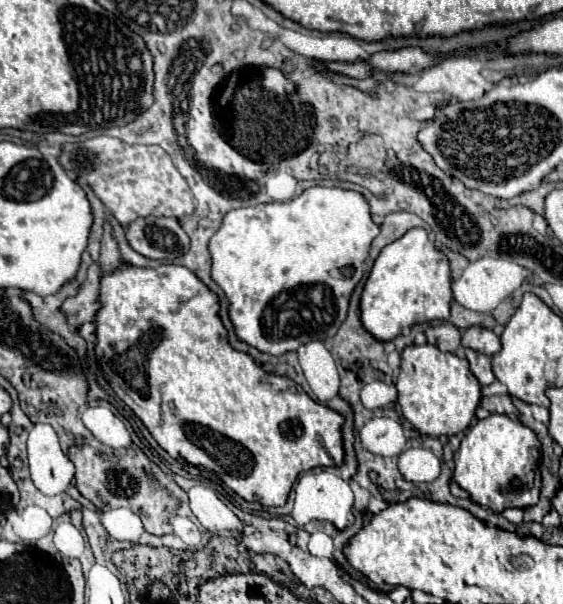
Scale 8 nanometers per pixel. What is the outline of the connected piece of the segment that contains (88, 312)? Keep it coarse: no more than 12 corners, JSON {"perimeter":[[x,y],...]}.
{"perimeter":[[90,265],[86,281],[60,309],[70,327],[94,319],[100,265]]}

